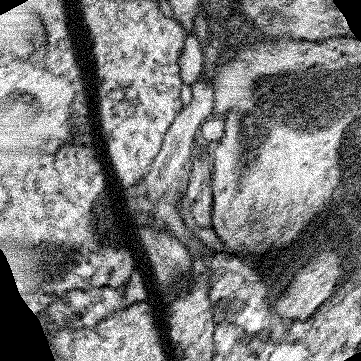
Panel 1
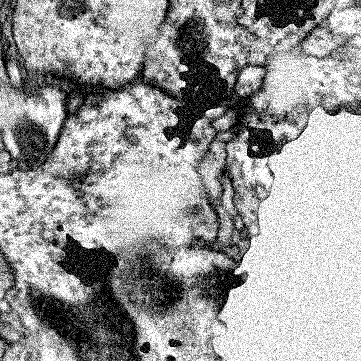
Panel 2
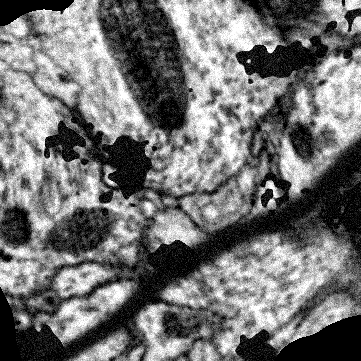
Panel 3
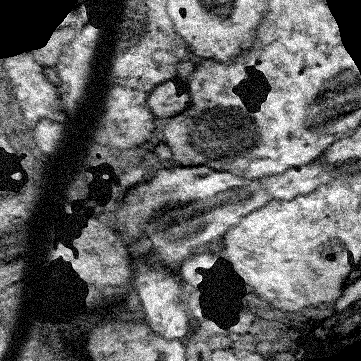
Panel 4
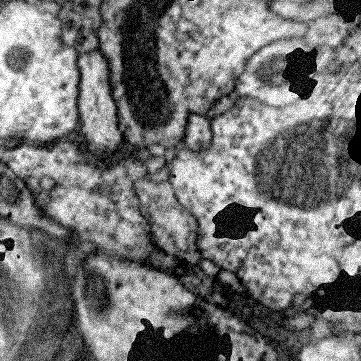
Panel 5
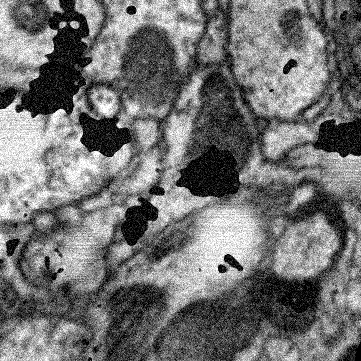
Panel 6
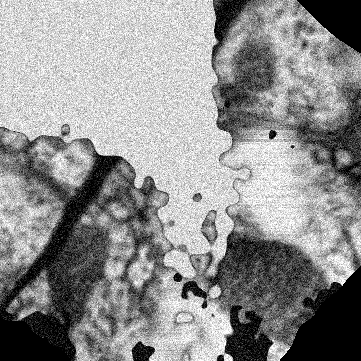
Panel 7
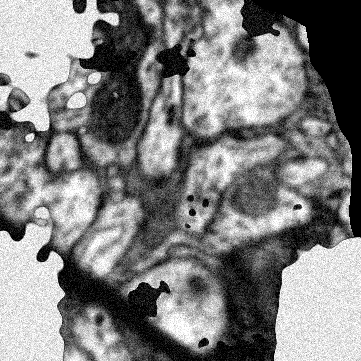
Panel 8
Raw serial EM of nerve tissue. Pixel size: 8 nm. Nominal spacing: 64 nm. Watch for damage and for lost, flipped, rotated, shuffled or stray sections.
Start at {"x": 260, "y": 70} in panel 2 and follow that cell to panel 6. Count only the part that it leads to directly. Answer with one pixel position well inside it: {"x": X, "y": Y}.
{"x": 103, "y": 101}

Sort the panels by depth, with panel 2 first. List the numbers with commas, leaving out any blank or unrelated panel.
2, 3, 7, 5, 8, 1, 4, 6

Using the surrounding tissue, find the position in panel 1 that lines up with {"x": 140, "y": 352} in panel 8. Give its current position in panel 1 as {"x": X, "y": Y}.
{"x": 326, "y": 77}

